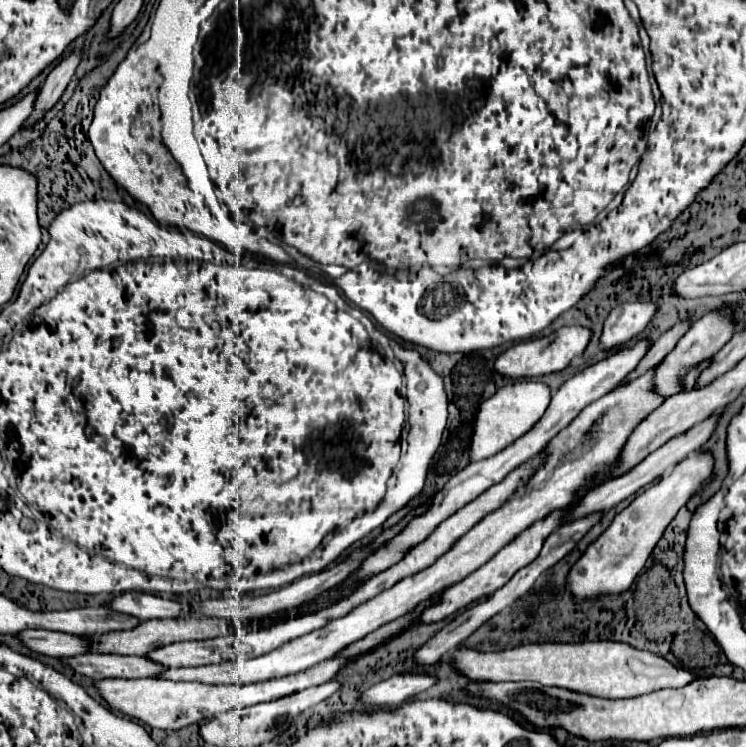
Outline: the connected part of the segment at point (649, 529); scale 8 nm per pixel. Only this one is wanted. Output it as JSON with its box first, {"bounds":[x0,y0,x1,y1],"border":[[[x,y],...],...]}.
{"bounds":[570,453,712,599],"border":[[[710,453],[690,455],[682,459],[672,469],[672,473],[662,475],[658,483],[654,483],[642,495],[638,495],[622,513],[614,517],[612,525],[576,561],[576,565],[570,571],[572,593],[586,599],[586,597],[596,597],[600,593],[626,591],[636,579],[636,575],[642,571],[654,545],[662,537],[666,525],[674,519],[678,509],[694,495],[698,485],[706,481],[706,477],[710,477],[710,471],[712,471]]]}

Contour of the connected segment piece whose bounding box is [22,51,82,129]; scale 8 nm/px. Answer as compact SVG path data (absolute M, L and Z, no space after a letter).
M74 51L74 53L72 53L70 57L66 57L58 67L52 69L52 73L48 75L48 79L44 81L44 85L42 85L40 91L36 93L34 109L32 109L30 117L24 121L22 129L38 123L38 121L44 117L44 113L50 111L50 109L58 103L58 99L62 97L62 93L64 93L70 77L74 75L74 69L76 69L78 63L80 63L80 55L82 55L82 51Z

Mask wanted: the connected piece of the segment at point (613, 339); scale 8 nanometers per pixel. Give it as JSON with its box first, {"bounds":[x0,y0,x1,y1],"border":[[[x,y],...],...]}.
{"bounds":[600,303,656,351],"border":[[[624,303],[612,309],[608,319],[604,321],[604,331],[600,337],[600,345],[604,351],[622,347],[636,335],[644,331],[650,323],[656,305],[652,303]]]}

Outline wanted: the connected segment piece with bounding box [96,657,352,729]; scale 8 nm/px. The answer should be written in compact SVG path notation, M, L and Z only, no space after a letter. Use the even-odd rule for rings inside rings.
M332 657L326 661L320 661L318 665L272 681L262 681L254 685L204 685L204 683L182 683L182 681L166 681L166 679L100 679L96 681L96 689L100 697L114 709L128 717L134 717L150 727L156 729L182 729L186 725L198 723L202 719L216 717L224 711L238 709L238 707L250 707L264 701L274 701L278 697L286 697L290 693L298 693L302 689L322 685L336 677L338 669L348 665L352 659ZM184 713L184 717L178 717Z

